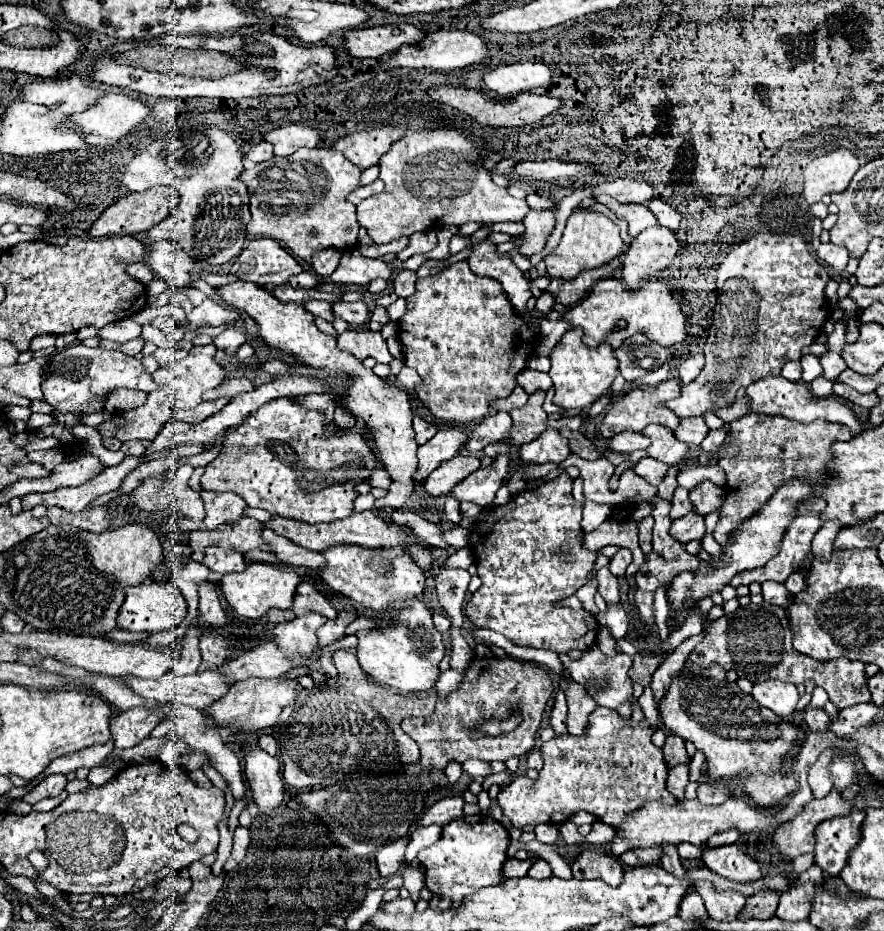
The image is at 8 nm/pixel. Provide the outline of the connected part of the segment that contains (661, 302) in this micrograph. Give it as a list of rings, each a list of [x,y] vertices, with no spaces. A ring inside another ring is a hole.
[[[611,277],[598,280],[582,302],[578,302],[574,308],[570,308],[564,314],[564,320],[568,320],[574,326],[580,326],[584,330],[584,342],[586,346],[598,346],[600,342],[610,342],[612,348],[620,348],[622,342],[634,334],[644,334],[650,340],[654,340],[660,346],[672,346],[682,344],[688,336],[686,330],[686,316],[680,308],[680,302],[672,296],[672,288],[666,282],[654,282],[656,288],[636,288],[632,290],[618,279]],[[600,302],[600,308],[598,308]],[[626,320],[626,330],[614,332],[616,322]]]

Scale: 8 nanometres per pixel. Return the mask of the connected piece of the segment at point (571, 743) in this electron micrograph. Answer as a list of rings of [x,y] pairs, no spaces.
[[[598,706],[582,736],[556,736],[540,746],[544,768],[538,780],[516,776],[500,790],[502,812],[516,828],[546,822],[562,824],[576,810],[586,810],[608,826],[620,826],[624,816],[640,802],[662,800],[668,804],[670,800],[670,804],[676,804],[678,800],[666,790],[668,768],[662,750],[652,744],[650,736],[652,728],[646,720],[626,722],[616,710]]]

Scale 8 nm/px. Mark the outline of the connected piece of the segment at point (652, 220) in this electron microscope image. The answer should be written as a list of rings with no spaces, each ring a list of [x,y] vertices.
[[[606,194],[596,196],[594,200],[600,202],[600,204],[604,204],[604,206],[608,206],[618,218],[624,218],[630,224],[628,226],[628,232],[630,232],[632,238],[638,236],[642,230],[658,224],[656,216],[646,206],[642,206],[642,204],[620,204],[612,196]]]

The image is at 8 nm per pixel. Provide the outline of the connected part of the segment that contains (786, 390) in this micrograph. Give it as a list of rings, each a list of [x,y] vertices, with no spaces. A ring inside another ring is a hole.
[[[768,376],[766,380],[758,380],[758,382],[750,384],[746,388],[746,396],[744,398],[738,398],[738,400],[714,410],[714,414],[718,418],[722,418],[724,422],[734,422],[734,420],[746,416],[746,412],[758,412],[758,414],[768,414],[768,416],[782,414],[782,416],[798,420],[798,422],[812,422],[812,420],[822,418],[822,420],[828,420],[828,422],[846,424],[852,430],[852,434],[860,432],[860,422],[856,420],[854,412],[846,404],[842,404],[834,396],[830,396],[830,398],[816,398],[816,396],[812,396],[812,392],[806,388],[804,382],[790,382],[790,380],[780,378],[780,376],[778,378]]]

